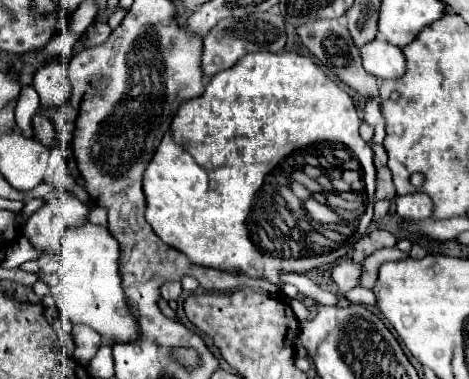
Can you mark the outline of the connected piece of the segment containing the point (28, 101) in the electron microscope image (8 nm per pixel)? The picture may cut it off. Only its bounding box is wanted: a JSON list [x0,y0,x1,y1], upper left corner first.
[16,86,40,138]

